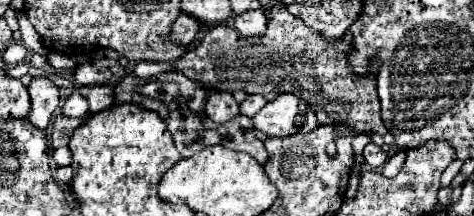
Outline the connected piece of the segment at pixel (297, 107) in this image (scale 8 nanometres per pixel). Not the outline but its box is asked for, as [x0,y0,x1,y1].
[252,93,318,137]

